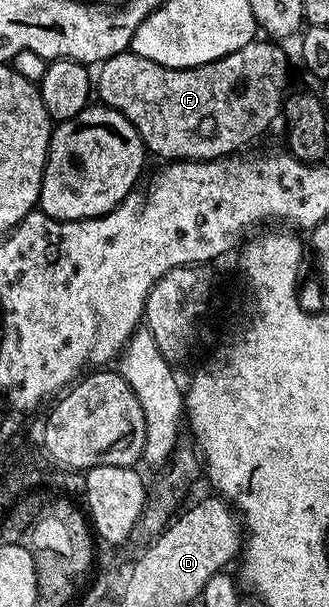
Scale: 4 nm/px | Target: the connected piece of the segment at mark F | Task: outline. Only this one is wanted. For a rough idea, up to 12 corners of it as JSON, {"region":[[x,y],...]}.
{"region":[[122,51],[96,95],[162,161],[220,159],[284,107],[286,55]]}

